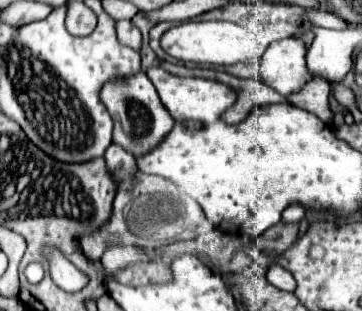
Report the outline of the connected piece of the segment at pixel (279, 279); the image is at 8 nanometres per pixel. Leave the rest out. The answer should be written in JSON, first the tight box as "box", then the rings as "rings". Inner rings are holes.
{"box":[267,264,295,292],"rings":[[[271,264],[269,266],[269,270],[267,270],[267,282],[273,284],[273,286],[277,286],[277,288],[281,288],[281,290],[287,290],[287,292],[295,290],[295,280],[279,264]]]}

